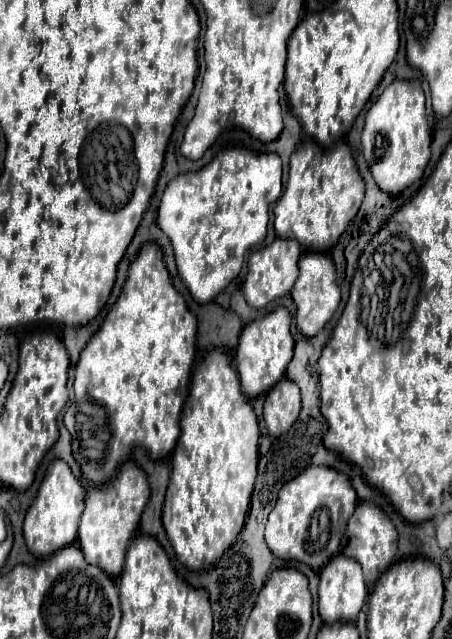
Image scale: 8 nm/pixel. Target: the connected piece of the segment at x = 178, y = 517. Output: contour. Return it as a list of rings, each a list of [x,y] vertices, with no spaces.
[[[223,353],[203,357],[193,371],[191,391],[181,413],[181,435],[171,457],[171,481],[165,495],[163,525],[177,559],[191,571],[211,569],[237,539],[245,525],[245,517],[251,503],[251,493],[257,477],[257,439],[259,423],[253,407],[241,393],[237,371]]]

